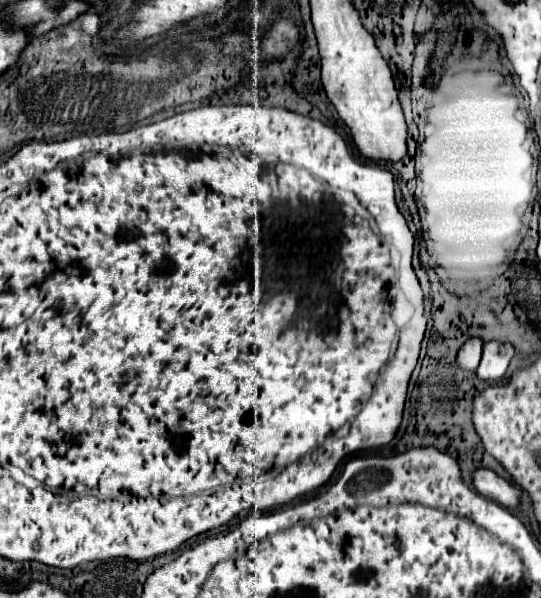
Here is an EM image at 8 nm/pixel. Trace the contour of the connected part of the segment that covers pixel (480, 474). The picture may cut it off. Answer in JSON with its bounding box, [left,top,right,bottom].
[474,469,520,507]

